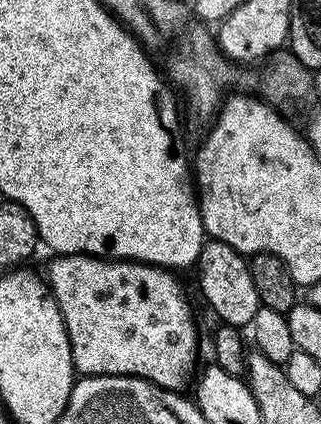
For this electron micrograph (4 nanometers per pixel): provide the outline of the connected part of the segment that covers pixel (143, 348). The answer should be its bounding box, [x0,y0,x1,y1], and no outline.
[47,253,197,391]

